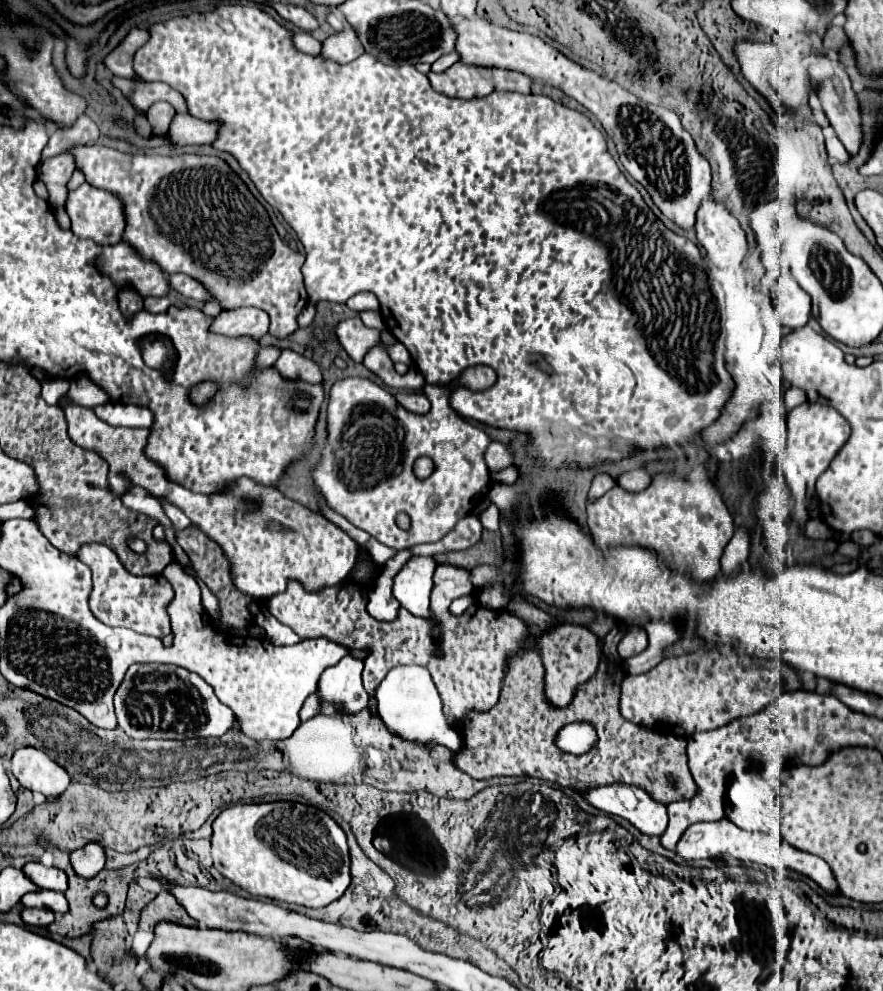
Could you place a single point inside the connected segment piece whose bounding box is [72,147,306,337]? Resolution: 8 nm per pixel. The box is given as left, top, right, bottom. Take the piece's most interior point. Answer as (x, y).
(234, 250)

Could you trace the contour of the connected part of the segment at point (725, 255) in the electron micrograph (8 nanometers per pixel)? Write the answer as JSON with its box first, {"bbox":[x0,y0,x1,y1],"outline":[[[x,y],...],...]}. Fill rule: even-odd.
{"bbox":[696,199,748,269],"outline":[[[706,199],[698,209],[696,235],[716,269],[736,269],[748,255],[748,239],[740,221],[714,199]]]}

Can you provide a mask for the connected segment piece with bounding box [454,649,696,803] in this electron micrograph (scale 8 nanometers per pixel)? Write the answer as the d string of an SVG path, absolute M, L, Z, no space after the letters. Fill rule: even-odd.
M530 649L512 657L498 705L488 713L470 713L464 733L466 749L456 753L456 765L476 779L496 775L536 777L576 791L584 791L592 785L628 783L644 787L656 801L672 803L692 799L696 795L696 783L688 769L686 739L638 727L620 715L618 697L624 675L626 669L618 667L618 673L608 677L602 657L598 673L578 687L574 701L564 709L552 709L544 699L544 671L538 653ZM572 721L590 721L598 731L598 745L582 757L562 753L554 745L556 733Z

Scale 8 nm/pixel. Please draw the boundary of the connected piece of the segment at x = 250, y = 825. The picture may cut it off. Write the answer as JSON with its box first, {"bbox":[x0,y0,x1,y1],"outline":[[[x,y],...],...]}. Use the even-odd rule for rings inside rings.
{"bbox":[212,803,350,907],"outline":[[[306,803],[232,805],[212,823],[214,867],[254,897],[326,907],[350,885],[350,857],[346,833],[322,809]]]}

